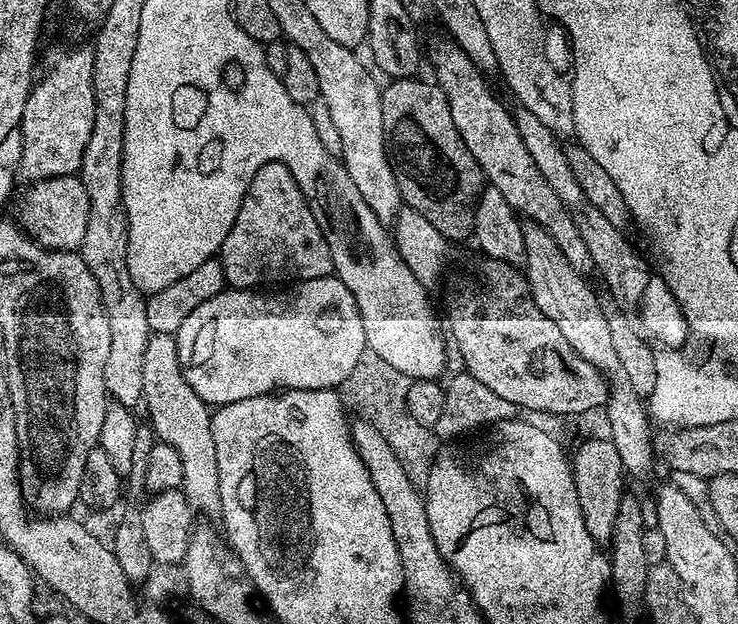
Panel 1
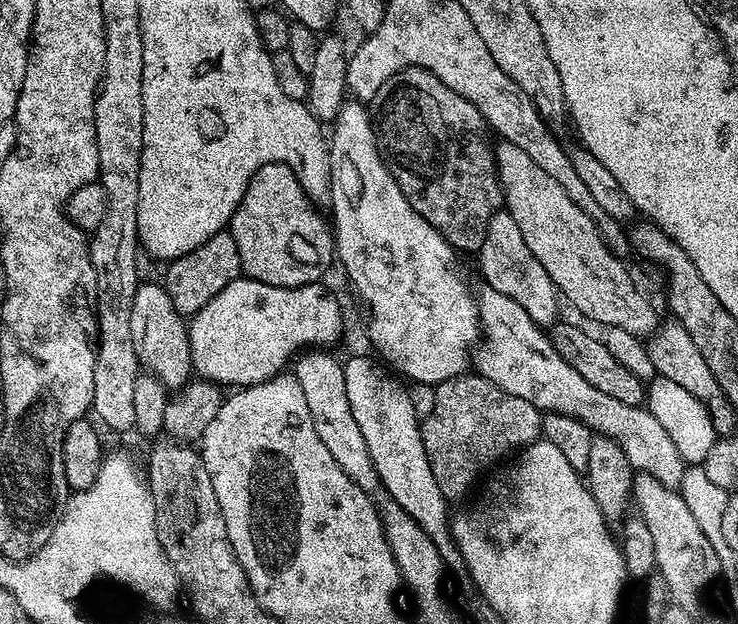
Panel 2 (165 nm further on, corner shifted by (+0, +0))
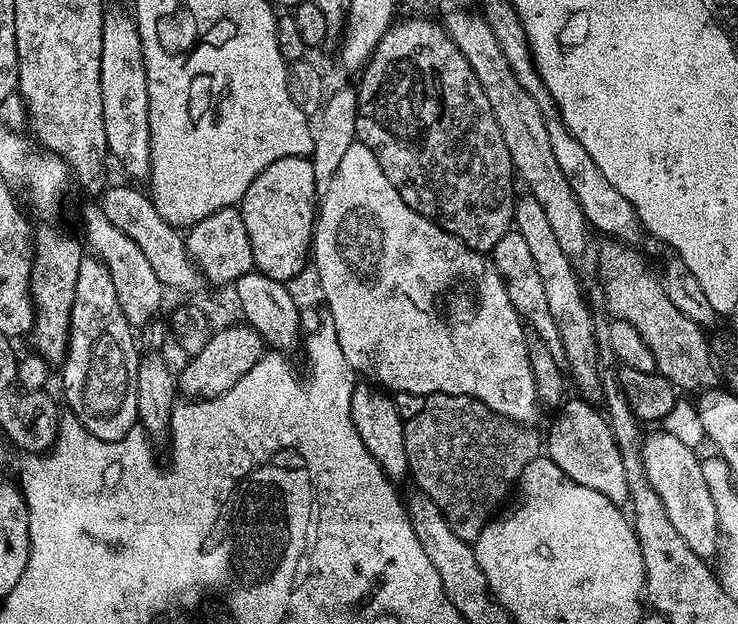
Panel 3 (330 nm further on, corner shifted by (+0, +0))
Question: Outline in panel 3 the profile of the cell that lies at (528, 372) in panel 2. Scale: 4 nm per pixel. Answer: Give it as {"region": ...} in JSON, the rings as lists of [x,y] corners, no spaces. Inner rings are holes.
{"region":[[[656,430],[643,437],[640,453],[646,478],[650,486],[654,486],[654,494],[662,498],[662,506],[666,506],[666,518],[670,518],[674,530],[686,538],[686,546],[690,546],[694,554],[704,561],[711,561],[711,556],[721,551],[722,537],[718,526],[718,510],[714,510],[706,478],[702,478],[701,457],[697,449],[685,446],[683,442],[678,442],[678,438],[663,430]]]}

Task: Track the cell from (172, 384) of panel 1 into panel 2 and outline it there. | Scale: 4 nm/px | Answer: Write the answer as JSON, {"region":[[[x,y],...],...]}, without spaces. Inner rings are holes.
{"region":[[[137,283],[134,306],[130,310],[130,334],[134,338],[134,354],[140,360],[141,369],[155,375],[167,389],[183,389],[193,379],[194,369],[186,320],[174,310],[174,302],[170,302],[170,294],[163,283]]]}

